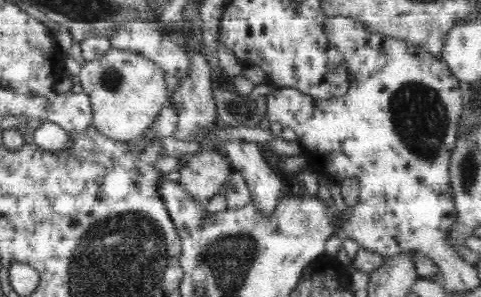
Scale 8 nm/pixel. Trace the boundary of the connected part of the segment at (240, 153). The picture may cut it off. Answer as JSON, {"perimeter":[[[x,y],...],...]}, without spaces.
{"perimeter":[[[231,140],[225,144],[223,153],[233,170],[243,175],[258,213],[263,218],[269,218],[281,200],[283,180],[263,157],[261,145],[243,140]]]}

